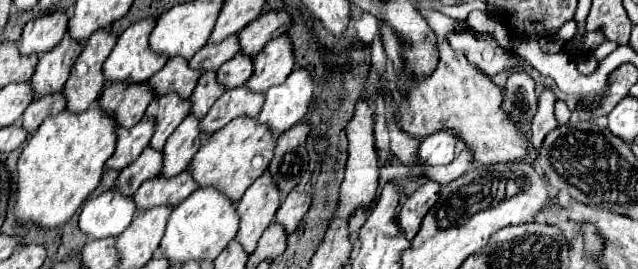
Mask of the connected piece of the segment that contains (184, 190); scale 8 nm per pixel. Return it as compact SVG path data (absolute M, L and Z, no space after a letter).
M185 169L183 173L175 175L175 177L163 177L157 175L155 179L145 181L139 191L135 193L135 203L141 209L151 209L157 205L179 205L185 197L189 197L193 191L197 189L195 179L191 177L189 169Z

